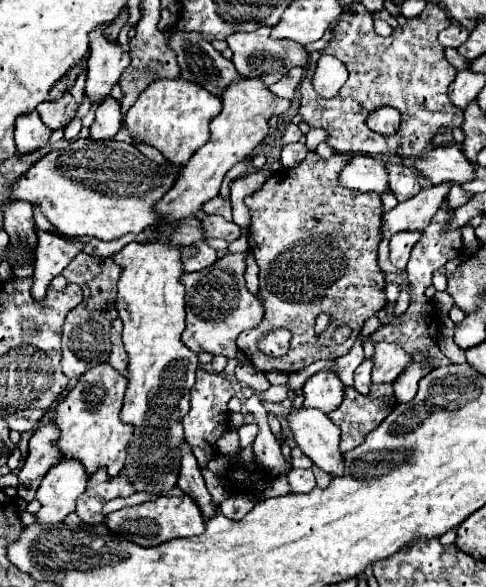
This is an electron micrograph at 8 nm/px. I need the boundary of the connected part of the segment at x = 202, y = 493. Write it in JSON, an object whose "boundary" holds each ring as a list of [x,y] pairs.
{"boundary":[[[186,443],[182,445],[182,469],[178,477],[178,489],[198,503],[204,519],[210,519],[218,513],[218,507],[212,503],[212,497],[204,485],[200,467],[194,461],[194,453],[190,453],[190,447]]]}

